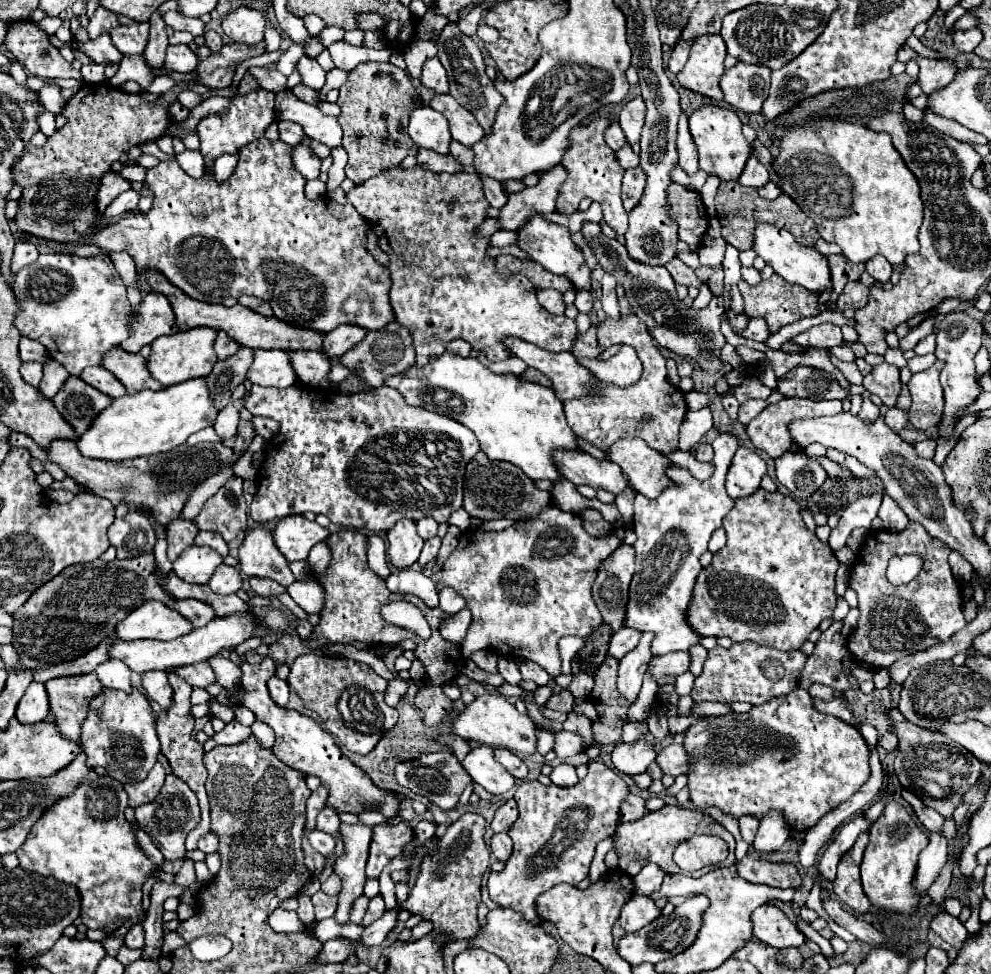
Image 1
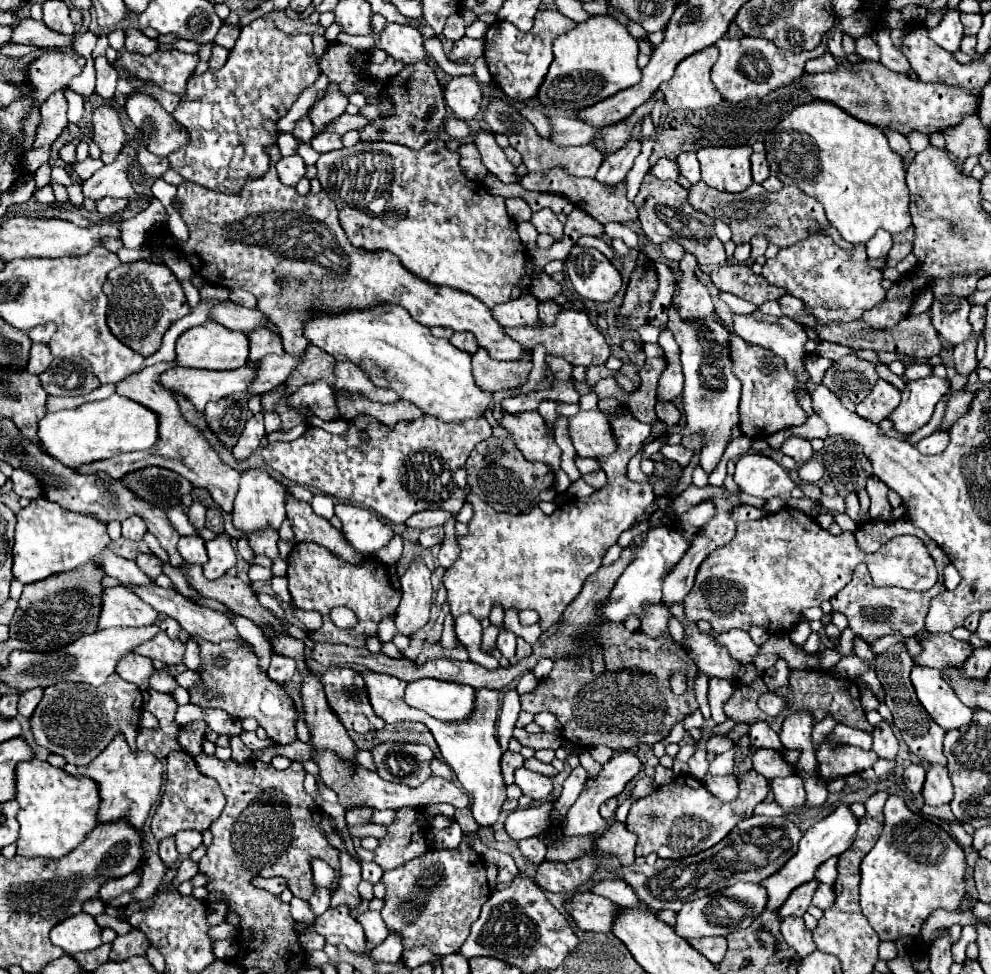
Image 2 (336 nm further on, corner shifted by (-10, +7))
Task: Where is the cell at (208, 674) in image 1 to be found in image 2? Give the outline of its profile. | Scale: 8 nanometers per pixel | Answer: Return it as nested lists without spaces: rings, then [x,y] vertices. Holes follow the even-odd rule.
[[[159,632],[155,640],[141,644],[135,652],[151,660],[161,660],[165,664],[181,664],[185,656],[185,644],[181,640],[171,640],[165,632]]]

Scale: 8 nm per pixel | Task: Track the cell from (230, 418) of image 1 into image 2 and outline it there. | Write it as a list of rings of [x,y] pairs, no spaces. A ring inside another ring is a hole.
[[[253,414],[251,420],[247,420],[235,448],[233,448],[233,456],[235,460],[245,460],[261,442],[261,438],[265,436],[265,428],[263,428],[263,414]]]

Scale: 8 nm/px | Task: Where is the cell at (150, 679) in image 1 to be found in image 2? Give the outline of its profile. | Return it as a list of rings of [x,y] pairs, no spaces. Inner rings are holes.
[[[139,654],[125,656],[119,662],[119,668],[117,668],[117,674],[121,678],[137,684],[139,690],[149,690],[149,678],[151,678],[153,672],[155,672],[153,662],[145,656],[139,656]]]

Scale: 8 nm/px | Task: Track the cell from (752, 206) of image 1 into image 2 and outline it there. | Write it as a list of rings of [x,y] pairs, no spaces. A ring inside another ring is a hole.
[[[697,182],[689,192],[689,204],[711,218],[725,222],[733,230],[735,244],[745,244],[753,236],[765,236],[767,242],[777,244],[779,248],[787,248],[799,240],[809,238],[811,234],[819,234],[819,230],[825,226],[831,226],[823,206],[811,200],[811,196],[799,192],[799,188],[791,186],[783,186],[779,192],[763,192],[761,184],[751,184],[747,190],[731,194],[719,192],[705,182]]]

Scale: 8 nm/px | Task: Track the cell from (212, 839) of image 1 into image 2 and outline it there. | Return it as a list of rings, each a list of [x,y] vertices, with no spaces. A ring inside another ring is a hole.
[[[179,832],[179,836],[175,836],[175,842],[177,842],[179,854],[187,856],[187,854],[191,854],[197,846],[203,844],[203,834],[201,834],[201,832]]]

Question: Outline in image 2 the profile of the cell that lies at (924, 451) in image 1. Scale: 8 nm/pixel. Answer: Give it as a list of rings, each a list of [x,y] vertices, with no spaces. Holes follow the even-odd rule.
[[[939,430],[927,438],[923,438],[919,444],[917,444],[917,450],[921,454],[941,454],[949,444],[949,432],[947,430]]]

